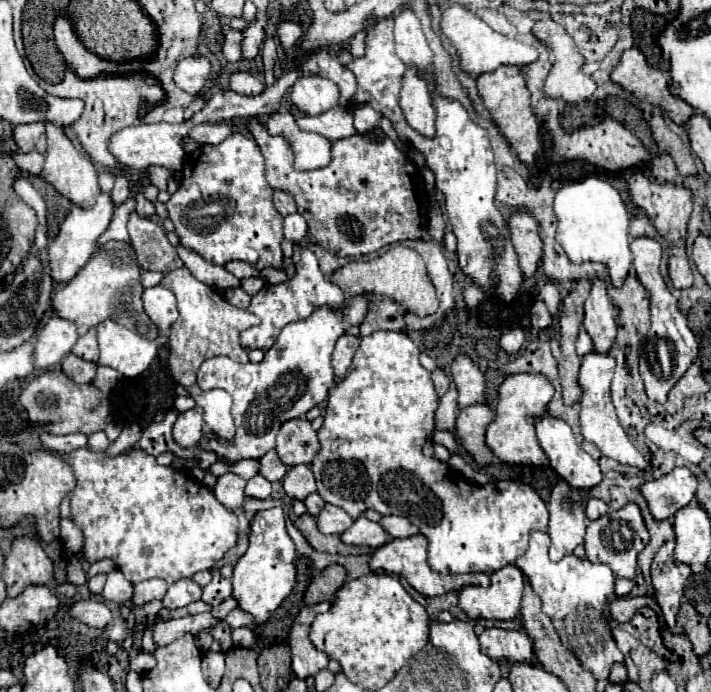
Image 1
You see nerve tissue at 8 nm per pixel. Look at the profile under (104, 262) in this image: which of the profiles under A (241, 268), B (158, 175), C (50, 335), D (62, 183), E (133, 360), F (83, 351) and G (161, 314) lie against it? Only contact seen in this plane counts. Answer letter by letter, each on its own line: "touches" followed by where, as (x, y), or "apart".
A: apart
B: apart
C: touches (68, 321)
D: apart
E: touches (128, 329)
F: touches (87, 331)
G: touches (147, 313)

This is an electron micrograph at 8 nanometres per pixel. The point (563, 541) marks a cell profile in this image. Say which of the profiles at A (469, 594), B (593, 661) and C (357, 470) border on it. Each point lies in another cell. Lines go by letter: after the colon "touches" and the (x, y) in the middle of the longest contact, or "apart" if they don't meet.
A: apart
B: touches (548, 550)
C: touches (548, 515)

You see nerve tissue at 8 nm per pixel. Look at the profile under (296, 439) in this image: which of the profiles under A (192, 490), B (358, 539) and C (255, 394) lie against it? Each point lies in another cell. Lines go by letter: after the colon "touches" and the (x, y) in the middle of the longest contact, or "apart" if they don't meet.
A: apart
B: apart
C: touches (282, 424)

